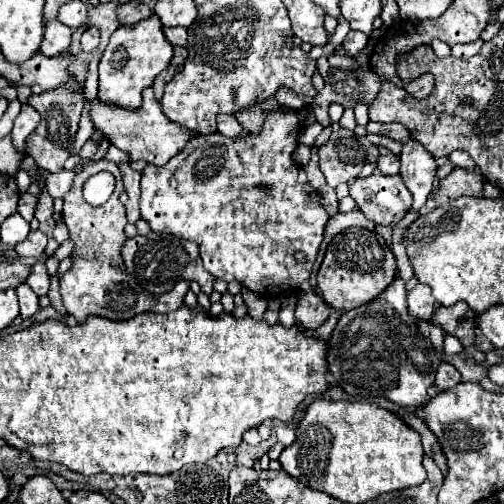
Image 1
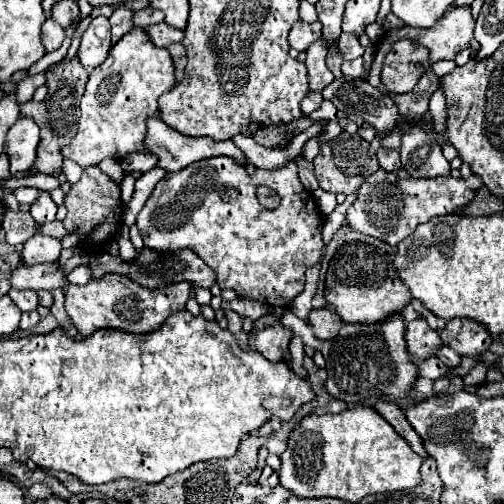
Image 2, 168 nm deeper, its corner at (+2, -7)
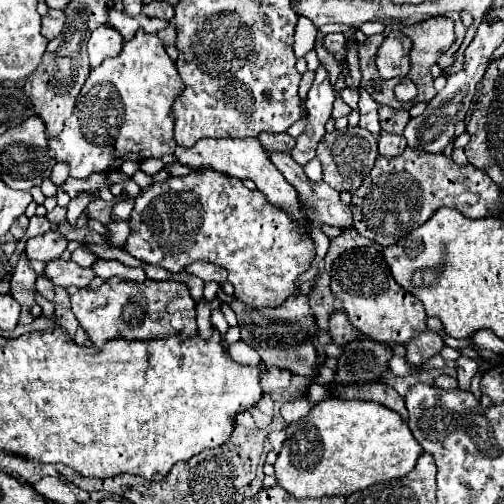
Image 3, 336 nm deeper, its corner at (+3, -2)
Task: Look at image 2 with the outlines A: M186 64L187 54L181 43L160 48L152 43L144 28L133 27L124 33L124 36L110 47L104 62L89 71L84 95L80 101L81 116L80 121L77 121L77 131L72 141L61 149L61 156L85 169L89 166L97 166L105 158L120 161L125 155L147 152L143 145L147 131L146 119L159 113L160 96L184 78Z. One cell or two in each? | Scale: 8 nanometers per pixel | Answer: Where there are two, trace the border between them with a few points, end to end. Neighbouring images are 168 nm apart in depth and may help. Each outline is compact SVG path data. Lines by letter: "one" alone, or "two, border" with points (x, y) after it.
A: two, border (167, 48), (174, 67), (174, 80), (176, 82)

